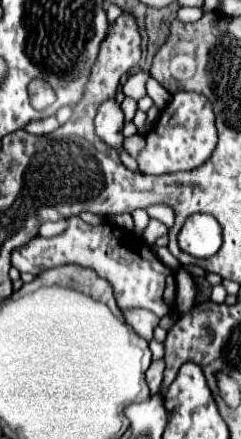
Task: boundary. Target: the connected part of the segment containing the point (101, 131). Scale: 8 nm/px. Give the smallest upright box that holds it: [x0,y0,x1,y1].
[94,98,124,150]

